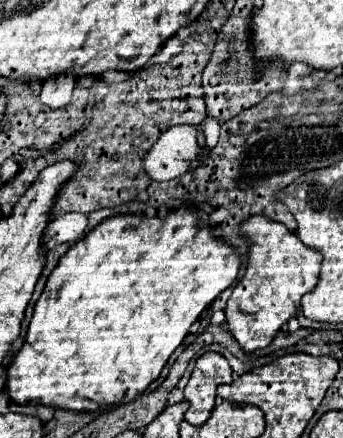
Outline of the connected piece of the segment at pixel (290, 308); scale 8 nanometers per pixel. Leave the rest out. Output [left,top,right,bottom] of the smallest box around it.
[225,216,321,352]

